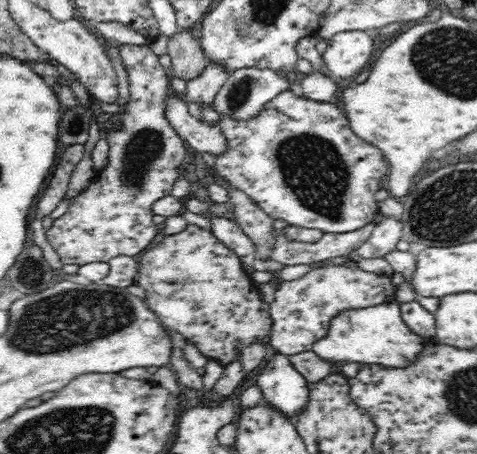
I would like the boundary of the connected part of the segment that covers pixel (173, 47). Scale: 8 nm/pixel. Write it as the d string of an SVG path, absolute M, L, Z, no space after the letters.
M193 28L179 29L167 43L166 53L171 57L171 73L187 82L199 77L207 65L199 38L193 37L193 33Z

